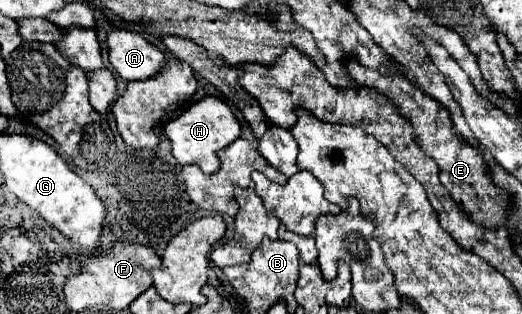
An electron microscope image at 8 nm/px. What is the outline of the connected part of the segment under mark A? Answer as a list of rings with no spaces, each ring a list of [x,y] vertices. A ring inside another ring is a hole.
[[[115,29],[107,37],[107,45],[113,69],[127,83],[155,77],[155,73],[159,73],[167,63],[163,51],[135,31]]]

